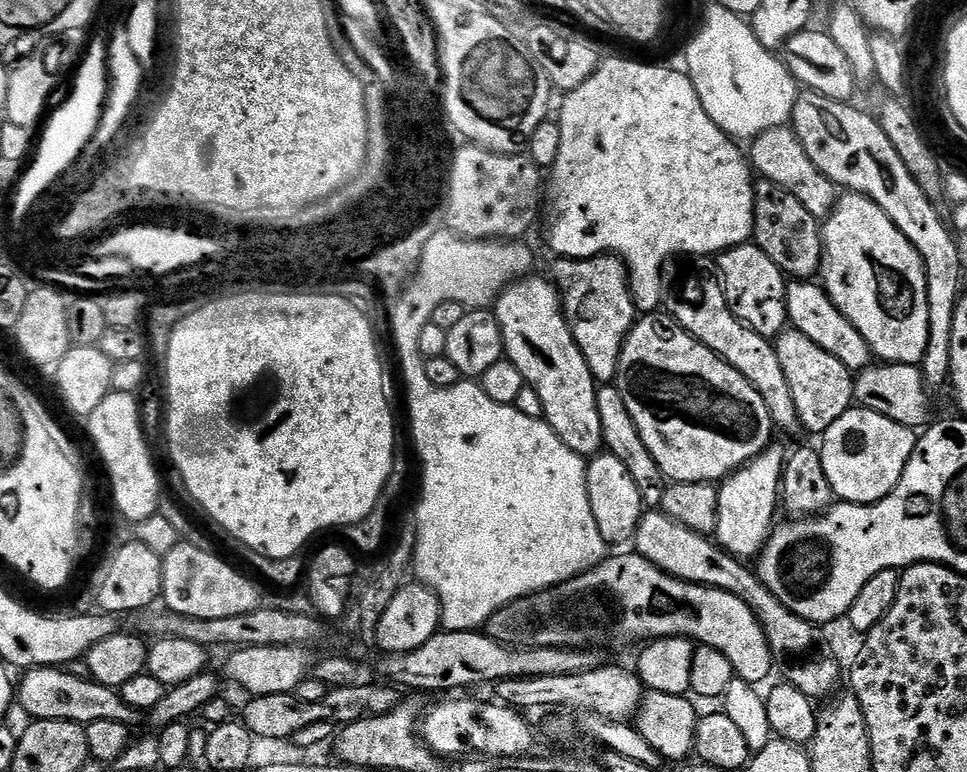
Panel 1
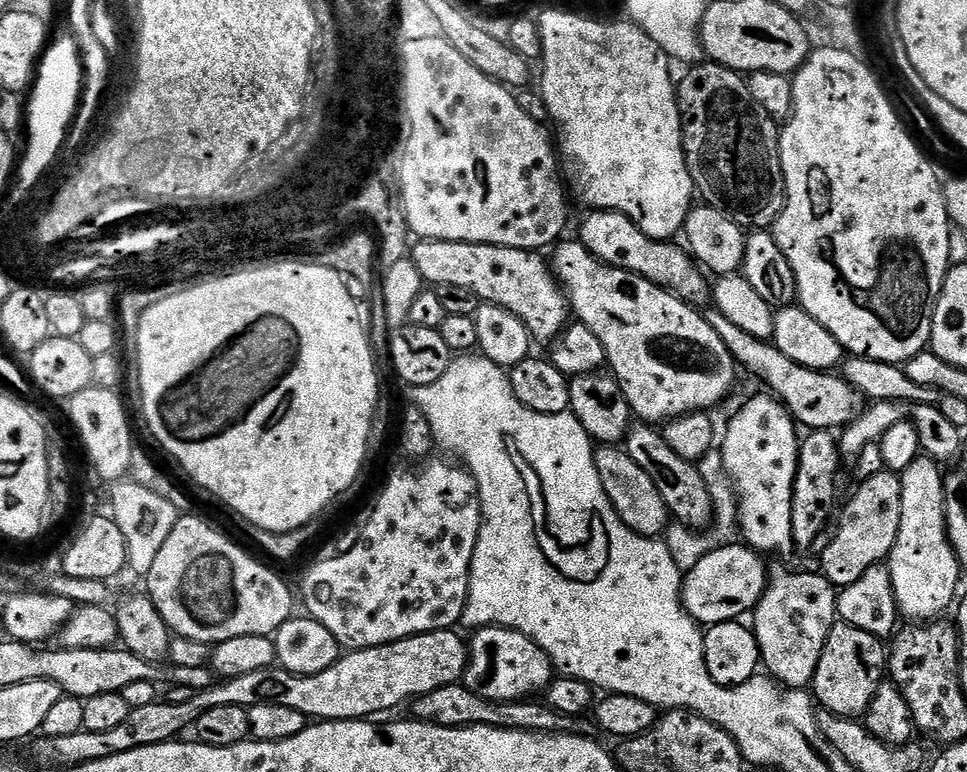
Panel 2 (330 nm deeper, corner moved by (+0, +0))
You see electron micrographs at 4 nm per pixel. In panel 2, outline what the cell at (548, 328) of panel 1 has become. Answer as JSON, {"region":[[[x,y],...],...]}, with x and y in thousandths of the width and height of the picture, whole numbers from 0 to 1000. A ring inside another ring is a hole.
{"region":[[[434,311],[433,313],[427,315],[424,321],[424,334],[428,339],[428,345],[432,345],[432,355],[437,358],[444,369],[464,368],[465,370],[482,370],[482,376],[490,376],[490,381],[494,381],[496,390],[514,394],[531,404],[545,422],[551,442],[558,444],[559,440],[563,448],[567,448],[583,429],[585,421],[588,418],[589,395],[579,364],[575,361],[572,348],[569,346],[568,338],[566,335],[562,337],[558,332],[562,330],[555,329],[554,326],[541,326],[535,321],[512,321],[510,316],[479,316],[478,313],[457,313],[456,311]]]}

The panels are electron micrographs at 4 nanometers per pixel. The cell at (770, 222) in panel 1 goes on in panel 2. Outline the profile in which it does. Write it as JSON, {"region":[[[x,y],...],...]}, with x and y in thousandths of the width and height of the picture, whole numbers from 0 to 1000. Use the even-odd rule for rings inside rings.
{"region":[[[724,80],[719,85],[713,87],[708,93],[711,95],[708,96],[707,105],[702,105],[699,115],[699,135],[703,140],[703,167],[705,168],[705,179],[707,180],[707,207],[711,212],[714,231],[723,258],[725,254],[728,258],[725,260],[731,268],[751,277],[764,295],[770,298],[797,297],[798,291],[802,289],[802,284],[807,281],[808,272],[811,269],[811,227],[809,225],[809,210],[807,209],[807,166],[804,157],[798,154],[798,150],[792,141],[784,137],[780,122],[776,122],[772,102],[757,88],[735,80]]]}

